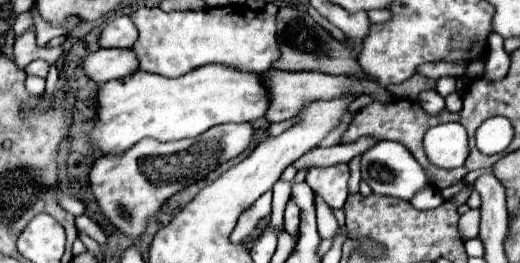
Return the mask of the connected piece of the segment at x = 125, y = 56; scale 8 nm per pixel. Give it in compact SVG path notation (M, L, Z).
M99 49L83 59L83 69L93 81L105 83L135 73L139 61L131 49Z

